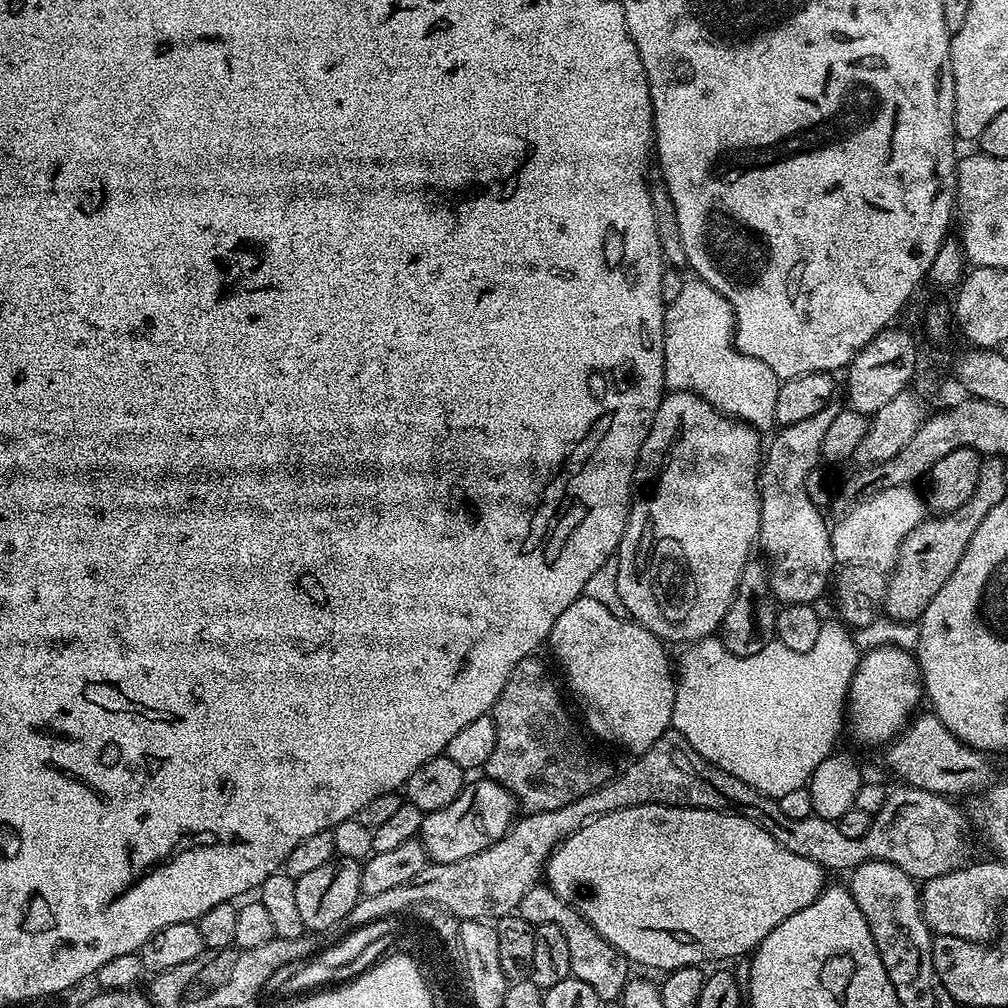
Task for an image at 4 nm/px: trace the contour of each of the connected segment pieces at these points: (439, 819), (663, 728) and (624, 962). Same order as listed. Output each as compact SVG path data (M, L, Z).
M487 778L476 780L473 784L471 781L465 783L458 798L454 798L450 806L425 815L418 839L431 863L458 862L486 850L491 844L502 839L517 819L516 808L518 809L516 797L498 781Z
M591 594L579 596L570 602L570 606L566 606L566 610L562 610L562 614L558 614L558 622L554 622L547 643L552 644L552 652L568 679L569 690L576 695L584 711L589 730L608 744L617 744L631 754L639 754L650 750L650 746L654 746L654 742L658 742L658 738L662 738L662 734L672 728L677 677L673 665L672 668L668 665L665 645L660 637L635 620L620 616L615 616Z
M537 886L528 891L526 898L522 898L518 914L528 921L529 925L553 924L558 926L558 930L562 930L562 934L566 934L566 943L570 945L572 976L586 982L586 986L591 986L601 1002L619 1001L623 997L624 987L628 985L630 979L630 973L628 973L630 962L611 942L602 938L602 934L598 934L594 926L588 924L577 908L558 898L558 894L554 894L551 888Z

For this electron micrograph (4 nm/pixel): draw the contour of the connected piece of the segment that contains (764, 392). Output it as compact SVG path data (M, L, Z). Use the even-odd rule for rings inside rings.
M691 278L676 292L676 297L667 301L664 309L664 382L671 391L674 392L693 392L701 401L704 400L708 404L716 407L717 413L723 414L729 418L743 420L746 424L751 424L757 430L765 430L764 428L773 427L776 424L776 415L774 414L774 406L778 403L778 390L782 381L774 374L774 370L770 370L770 366L766 366L766 362L758 362L758 358L750 358L745 352L739 352L734 343L736 334L736 316L732 313L730 302L722 294L718 294L718 290L714 290L714 286L710 286L706 281L699 278Z

